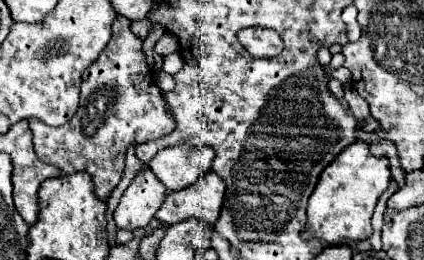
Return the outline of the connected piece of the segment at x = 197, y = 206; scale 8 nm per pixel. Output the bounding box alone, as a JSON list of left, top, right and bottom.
[156,172,224,224]

